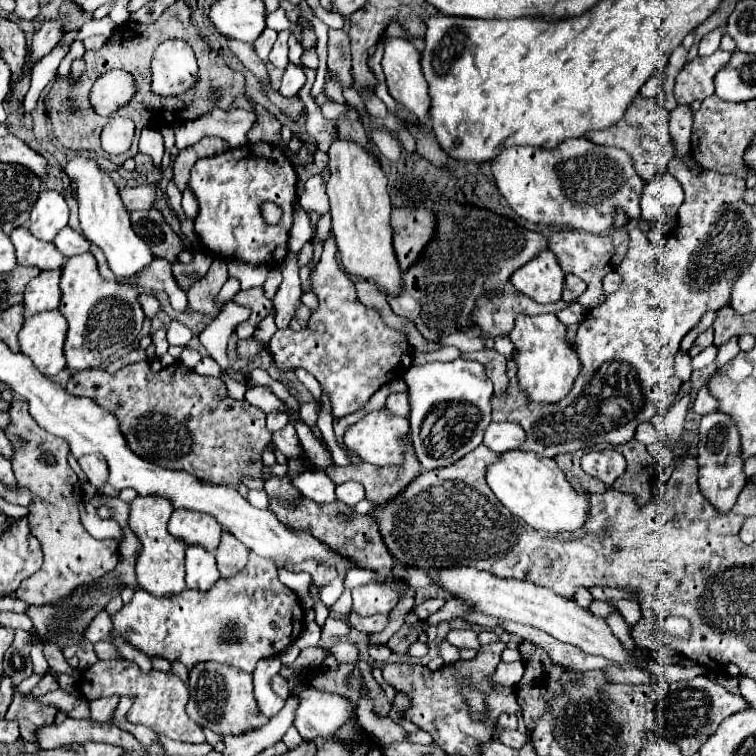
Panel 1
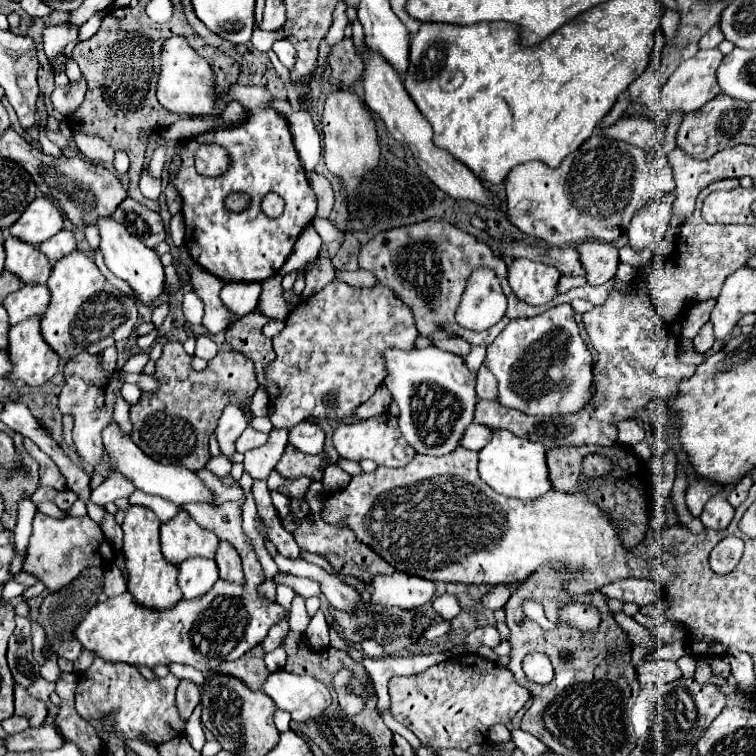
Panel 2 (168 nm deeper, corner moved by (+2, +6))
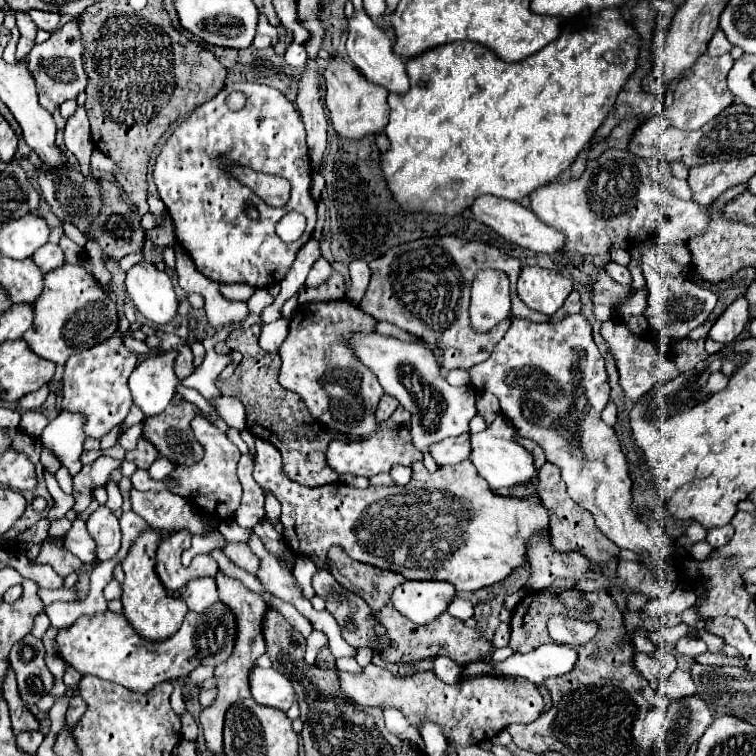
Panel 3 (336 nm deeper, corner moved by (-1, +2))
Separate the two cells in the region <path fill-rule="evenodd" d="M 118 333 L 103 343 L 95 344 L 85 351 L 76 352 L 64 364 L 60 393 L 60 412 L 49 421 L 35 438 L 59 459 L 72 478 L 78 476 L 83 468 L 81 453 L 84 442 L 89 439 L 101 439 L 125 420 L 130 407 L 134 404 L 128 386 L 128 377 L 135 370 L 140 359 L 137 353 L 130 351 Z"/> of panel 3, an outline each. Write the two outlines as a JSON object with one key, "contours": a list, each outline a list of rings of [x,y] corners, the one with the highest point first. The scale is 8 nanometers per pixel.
{"contours":[[[[118,333],[103,343],[95,344],[85,351],[76,352],[64,364],[60,393],[60,410],[84,417],[84,433],[89,439],[101,439],[125,420],[134,404],[128,386],[128,377],[135,370],[140,359],[130,351]]],[[[60,410],[59,415],[49,421],[35,438],[59,459],[72,478],[76,478],[83,468],[81,453],[88,438],[85,436],[83,426],[83,415]]]]}

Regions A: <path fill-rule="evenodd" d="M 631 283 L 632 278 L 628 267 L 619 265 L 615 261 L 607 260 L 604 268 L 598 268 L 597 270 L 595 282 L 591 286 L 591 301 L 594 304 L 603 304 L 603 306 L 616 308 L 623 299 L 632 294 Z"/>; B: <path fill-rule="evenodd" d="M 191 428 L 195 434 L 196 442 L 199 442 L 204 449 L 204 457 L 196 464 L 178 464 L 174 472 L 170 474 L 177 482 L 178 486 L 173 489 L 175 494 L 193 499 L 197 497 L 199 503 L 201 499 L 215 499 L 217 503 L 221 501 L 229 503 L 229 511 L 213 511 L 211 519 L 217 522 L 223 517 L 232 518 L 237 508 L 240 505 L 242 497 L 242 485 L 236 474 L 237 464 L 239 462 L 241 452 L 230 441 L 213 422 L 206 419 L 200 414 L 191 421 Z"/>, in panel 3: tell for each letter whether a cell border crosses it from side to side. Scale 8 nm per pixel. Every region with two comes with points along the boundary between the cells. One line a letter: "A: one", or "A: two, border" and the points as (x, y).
A: two, border (604, 268), (617, 282), (629, 286)
B: one

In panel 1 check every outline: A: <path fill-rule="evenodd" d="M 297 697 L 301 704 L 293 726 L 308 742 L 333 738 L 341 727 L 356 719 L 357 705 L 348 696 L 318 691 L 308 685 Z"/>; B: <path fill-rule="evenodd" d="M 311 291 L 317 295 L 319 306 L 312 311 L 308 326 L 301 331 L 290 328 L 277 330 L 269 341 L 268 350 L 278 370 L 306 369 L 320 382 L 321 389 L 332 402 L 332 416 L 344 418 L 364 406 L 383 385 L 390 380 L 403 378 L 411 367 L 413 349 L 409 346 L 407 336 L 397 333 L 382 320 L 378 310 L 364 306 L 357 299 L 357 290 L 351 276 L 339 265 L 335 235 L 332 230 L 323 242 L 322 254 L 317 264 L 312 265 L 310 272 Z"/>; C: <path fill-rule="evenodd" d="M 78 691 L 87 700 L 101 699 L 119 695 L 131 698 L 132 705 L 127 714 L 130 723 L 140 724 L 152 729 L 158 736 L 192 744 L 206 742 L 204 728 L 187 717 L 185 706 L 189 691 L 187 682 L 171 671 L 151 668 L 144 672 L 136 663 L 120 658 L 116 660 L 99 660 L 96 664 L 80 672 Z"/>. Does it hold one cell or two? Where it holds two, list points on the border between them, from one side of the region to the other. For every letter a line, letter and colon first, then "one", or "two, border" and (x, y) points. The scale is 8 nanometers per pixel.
A: one
B: one
C: one

